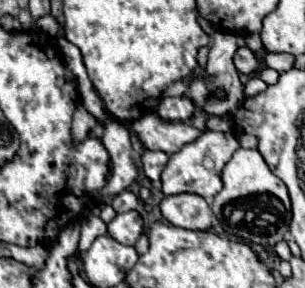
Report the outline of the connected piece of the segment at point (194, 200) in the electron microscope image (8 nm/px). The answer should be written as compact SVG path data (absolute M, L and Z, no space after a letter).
M190 193L164 197L160 203L160 211L164 219L168 219L174 227L190 231L208 231L214 219L210 205L200 195Z

